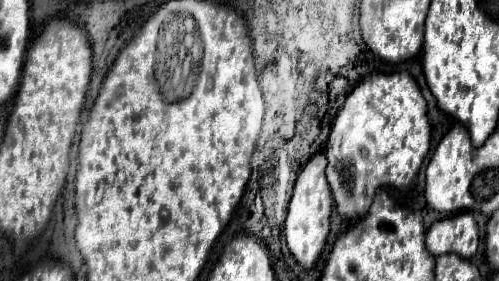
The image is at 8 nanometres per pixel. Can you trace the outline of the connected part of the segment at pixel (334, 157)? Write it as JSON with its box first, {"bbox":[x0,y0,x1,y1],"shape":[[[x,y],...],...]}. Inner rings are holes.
{"bbox":[325,72,431,222],"shape":[[[407,72],[371,74],[365,80],[361,80],[347,96],[343,108],[339,110],[325,148],[327,156],[325,174],[339,216],[351,222],[359,222],[369,212],[371,200],[381,186],[393,186],[399,190],[415,186],[415,178],[419,174],[425,156],[429,154],[429,148],[431,148],[431,126],[427,118],[427,106],[415,80]]]}

